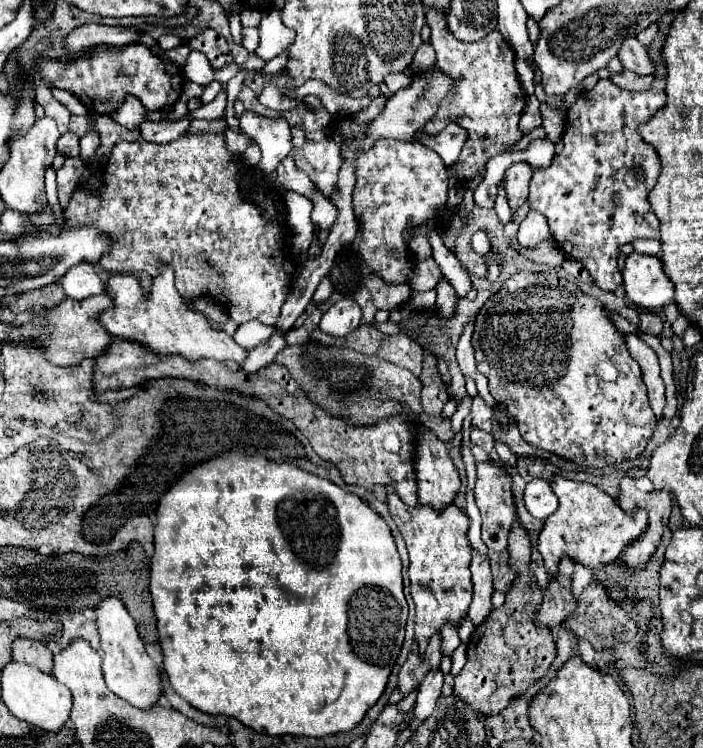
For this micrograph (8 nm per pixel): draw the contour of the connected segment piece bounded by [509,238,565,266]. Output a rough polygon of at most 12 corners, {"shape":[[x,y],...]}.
{"shape":[[511,238],[509,248],[537,264],[561,266],[565,254],[555,240],[525,248]]}

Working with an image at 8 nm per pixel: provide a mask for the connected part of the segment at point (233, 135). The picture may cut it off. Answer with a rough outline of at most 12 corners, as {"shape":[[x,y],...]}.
{"shape":[[227,128],[227,150],[241,158],[247,146],[253,142],[251,136],[233,132]]}

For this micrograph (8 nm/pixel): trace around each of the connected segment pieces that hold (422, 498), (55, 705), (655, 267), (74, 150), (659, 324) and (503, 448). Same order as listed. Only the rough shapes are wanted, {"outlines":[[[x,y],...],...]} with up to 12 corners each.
{"outlines":[[[419,426],[419,502],[443,510],[461,480],[447,446]],[[35,666],[1,676],[9,712],[47,732],[69,720],[71,692]],[[629,254],[623,288],[635,308],[657,310],[675,286],[661,260]],[[73,132],[59,138],[57,150],[63,156],[79,156],[79,138]],[[639,312],[645,334],[659,336],[663,320],[653,312]],[[495,440],[495,452],[511,468],[517,466],[517,454]]]}

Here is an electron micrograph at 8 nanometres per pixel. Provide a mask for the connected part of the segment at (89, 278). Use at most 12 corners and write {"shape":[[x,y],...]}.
{"shape":[[88,262],[73,266],[61,284],[69,298],[105,292]]}

